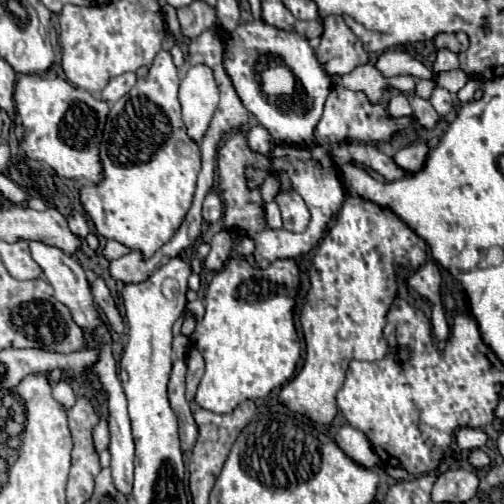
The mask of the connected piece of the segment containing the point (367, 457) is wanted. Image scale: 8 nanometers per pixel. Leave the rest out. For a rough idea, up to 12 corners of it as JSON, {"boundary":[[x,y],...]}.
{"boundary":[[346,425],[338,447],[360,467],[380,467],[362,431]]}

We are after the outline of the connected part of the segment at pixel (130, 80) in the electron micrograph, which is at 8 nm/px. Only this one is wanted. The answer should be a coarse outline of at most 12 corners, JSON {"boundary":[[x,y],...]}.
{"boundary":[[136,73],[114,77],[102,91],[104,101],[118,101],[136,83]]}

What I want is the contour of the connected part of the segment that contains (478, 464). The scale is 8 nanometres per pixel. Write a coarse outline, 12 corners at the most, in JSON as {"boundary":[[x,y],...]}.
{"boundary":[[480,449],[470,452],[468,462],[475,469],[490,466],[490,457]]}

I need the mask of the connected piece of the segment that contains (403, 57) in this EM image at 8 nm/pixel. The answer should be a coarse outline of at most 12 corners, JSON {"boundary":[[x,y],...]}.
{"boundary":[[404,51],[382,53],[376,67],[384,77],[414,75],[432,71]]}

